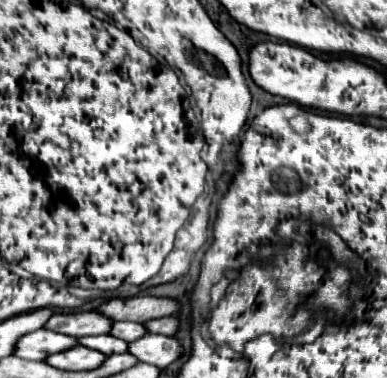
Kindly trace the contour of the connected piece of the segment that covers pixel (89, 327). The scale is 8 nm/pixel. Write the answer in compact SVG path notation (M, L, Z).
M76 311L76 313L54 313L48 319L46 327L80 339L86 335L108 335L112 331L112 325L114 321L100 311Z

